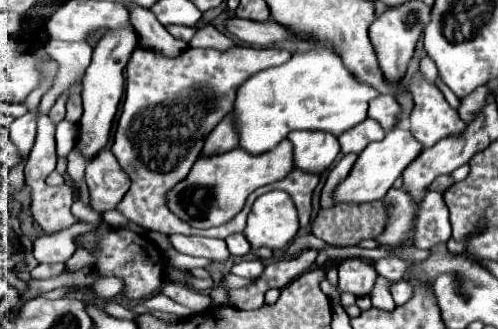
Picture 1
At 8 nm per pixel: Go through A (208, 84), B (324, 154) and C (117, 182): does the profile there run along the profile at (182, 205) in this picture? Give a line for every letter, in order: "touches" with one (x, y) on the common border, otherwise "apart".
A: touches (172, 188)
B: touches (292, 151)
C: apart

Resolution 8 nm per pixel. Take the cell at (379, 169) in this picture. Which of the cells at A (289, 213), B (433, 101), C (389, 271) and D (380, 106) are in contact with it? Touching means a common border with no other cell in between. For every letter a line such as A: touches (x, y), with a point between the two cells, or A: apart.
A: apart
B: touches (414, 136)
C: apart
D: touches (393, 127)

